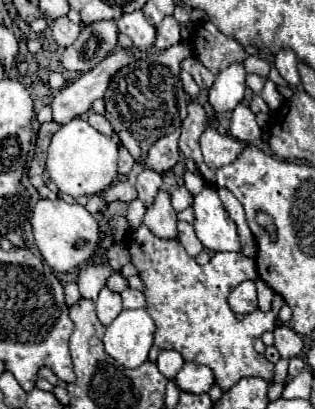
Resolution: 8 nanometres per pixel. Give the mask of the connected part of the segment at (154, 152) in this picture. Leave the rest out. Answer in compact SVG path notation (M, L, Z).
M180 128L174 130L172 134L162 136L148 152L148 160L146 166L156 170L156 172L166 172L170 168L174 168L174 164L180 158L180 148L178 148L178 136L180 136Z

